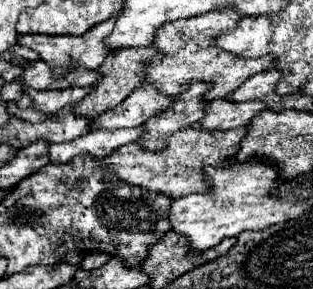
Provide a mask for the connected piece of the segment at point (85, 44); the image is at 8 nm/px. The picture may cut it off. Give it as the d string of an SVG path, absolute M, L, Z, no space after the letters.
M117 16L93 26L93 30L89 30L89 34L83 34L81 38L73 38L73 36L71 38L65 38L65 36L45 38L45 34L43 36L27 34L27 36L19 36L19 44L35 50L49 66L53 66L55 74L65 74L69 68L73 68L73 64L85 66L89 70L97 70L97 66L101 66L101 62L105 60L105 54L113 54L113 50L109 50L109 46L105 46L105 38L111 34L115 20L117 20Z

